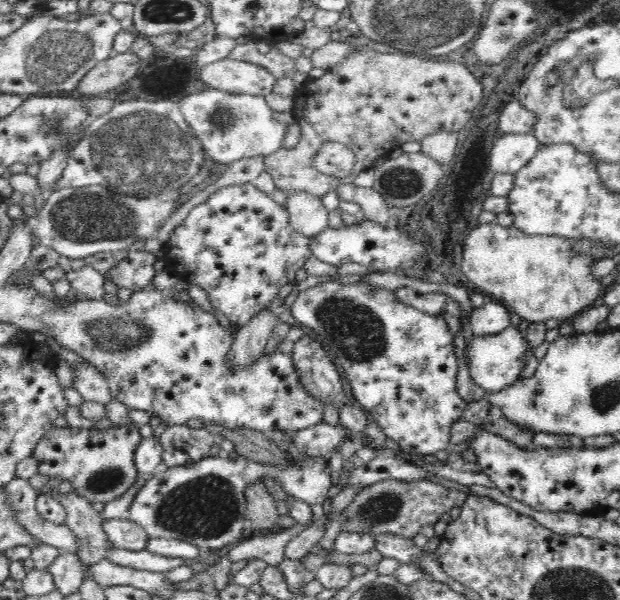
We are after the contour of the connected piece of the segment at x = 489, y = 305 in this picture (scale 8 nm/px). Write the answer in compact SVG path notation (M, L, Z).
M489 298L469 316L470 329L477 337L502 333L504 329L512 326L509 313L504 303Z

